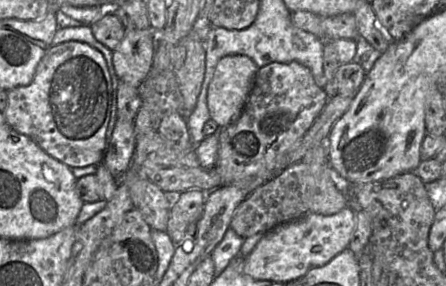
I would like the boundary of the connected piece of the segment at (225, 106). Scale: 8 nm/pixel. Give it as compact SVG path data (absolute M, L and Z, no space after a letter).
M229 55L216 65L207 91L210 119L222 128L241 115L259 68L245 55Z

